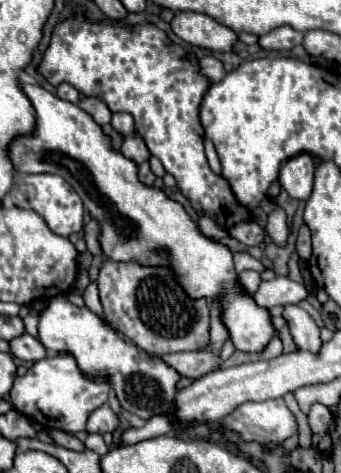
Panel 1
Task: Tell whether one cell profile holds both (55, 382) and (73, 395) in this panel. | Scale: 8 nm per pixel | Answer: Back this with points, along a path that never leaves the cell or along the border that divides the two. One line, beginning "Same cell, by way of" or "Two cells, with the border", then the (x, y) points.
Same cell, by way of (64, 390)

